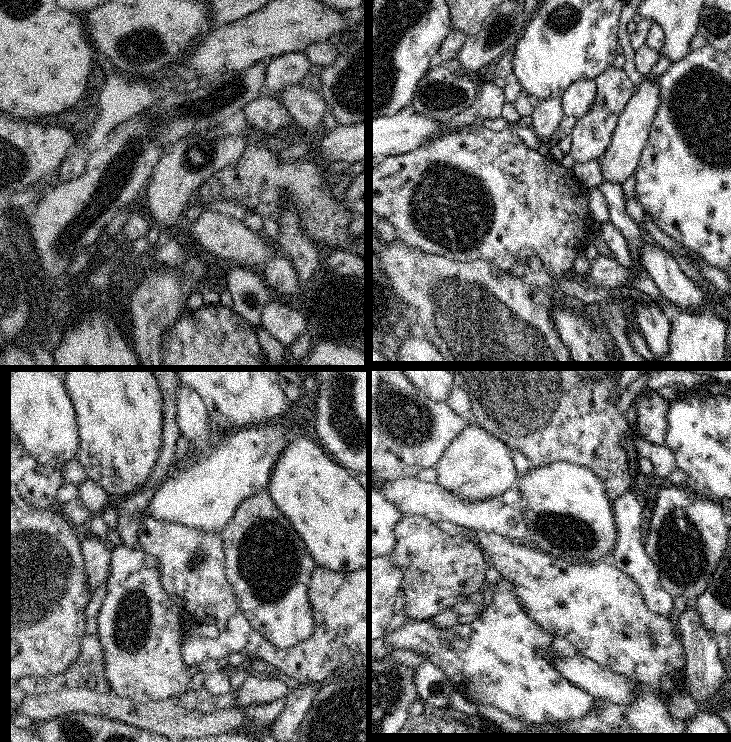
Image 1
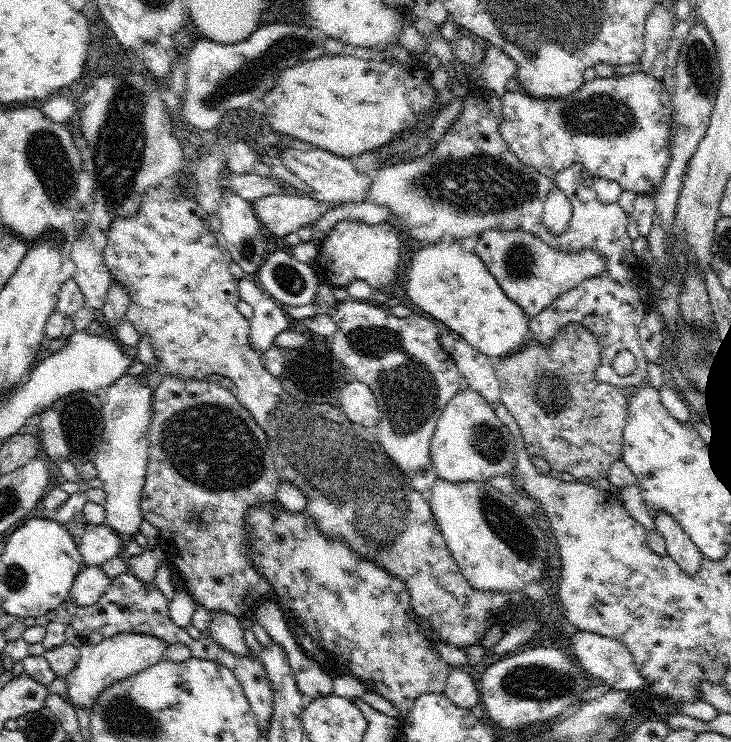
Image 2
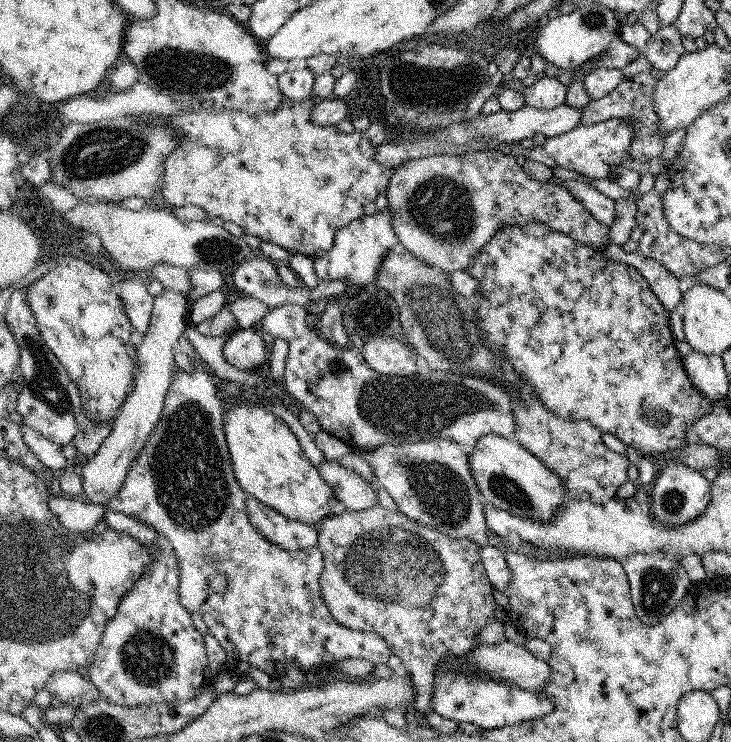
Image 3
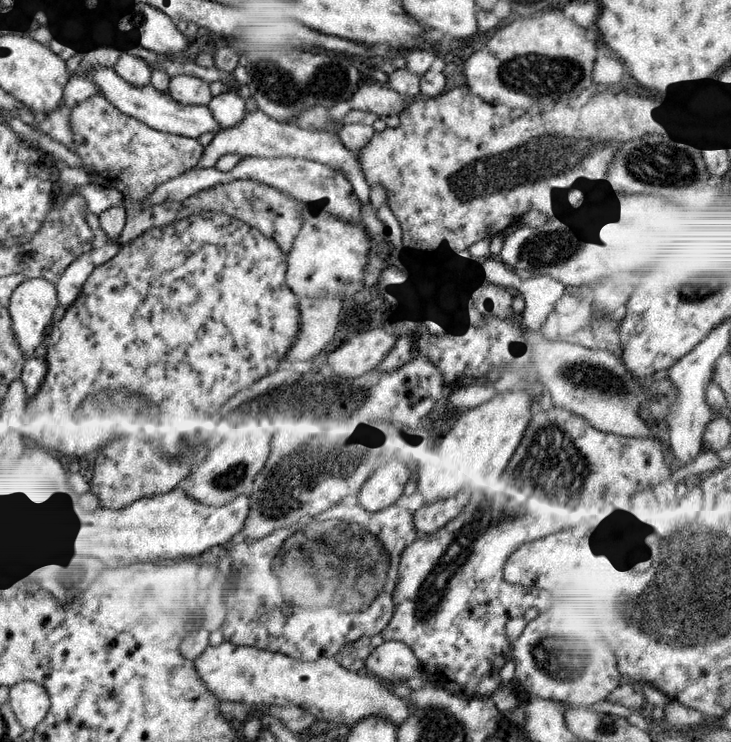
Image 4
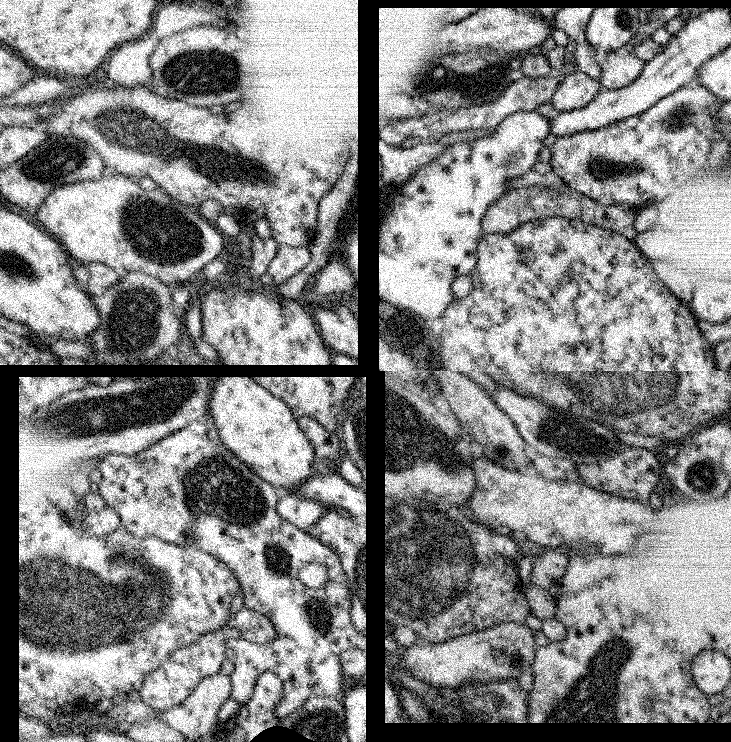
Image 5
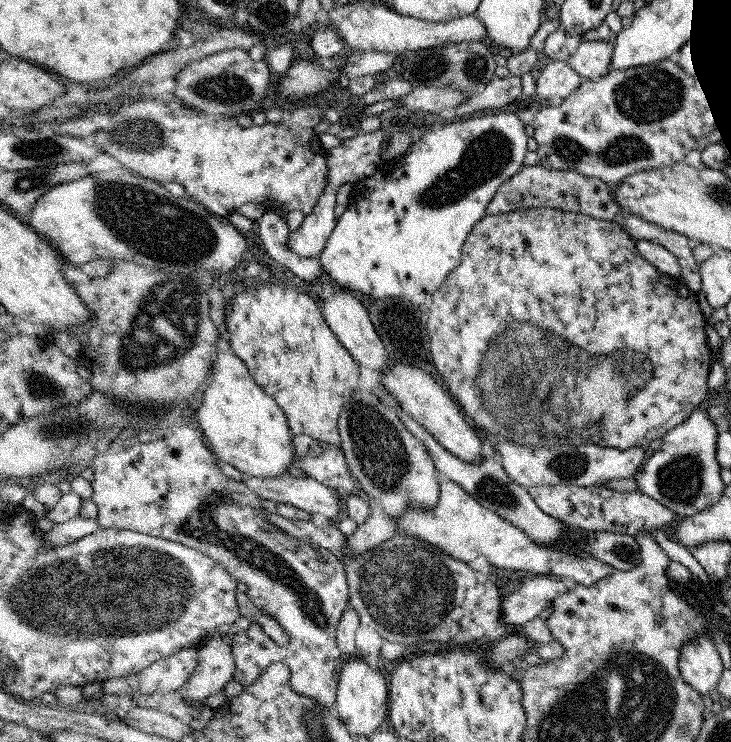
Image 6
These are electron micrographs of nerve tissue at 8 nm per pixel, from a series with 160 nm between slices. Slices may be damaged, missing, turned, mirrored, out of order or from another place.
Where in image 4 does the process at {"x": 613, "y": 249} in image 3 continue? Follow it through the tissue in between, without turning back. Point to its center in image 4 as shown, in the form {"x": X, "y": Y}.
{"x": 67, "y": 287}

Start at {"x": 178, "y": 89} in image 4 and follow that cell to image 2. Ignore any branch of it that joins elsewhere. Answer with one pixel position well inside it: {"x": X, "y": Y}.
{"x": 99, "y": 544}

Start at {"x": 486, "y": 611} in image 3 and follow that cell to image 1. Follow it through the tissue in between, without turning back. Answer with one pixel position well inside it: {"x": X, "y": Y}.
{"x": 444, "y": 571}

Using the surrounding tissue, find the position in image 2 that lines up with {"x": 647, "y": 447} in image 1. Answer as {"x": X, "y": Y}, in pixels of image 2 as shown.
{"x": 446, "y": 663}

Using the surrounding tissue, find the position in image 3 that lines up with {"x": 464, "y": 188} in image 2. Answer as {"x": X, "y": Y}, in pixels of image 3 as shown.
{"x": 188, "y": 480}

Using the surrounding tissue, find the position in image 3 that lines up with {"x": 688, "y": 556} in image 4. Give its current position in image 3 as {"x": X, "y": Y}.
{"x": 33, "y": 558}

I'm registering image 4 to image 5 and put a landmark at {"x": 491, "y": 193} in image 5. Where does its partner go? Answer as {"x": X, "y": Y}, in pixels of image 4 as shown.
{"x": 261, "y": 187}

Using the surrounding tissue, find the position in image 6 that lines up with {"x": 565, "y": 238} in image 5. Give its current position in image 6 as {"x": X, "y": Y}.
{"x": 545, "y": 224}

